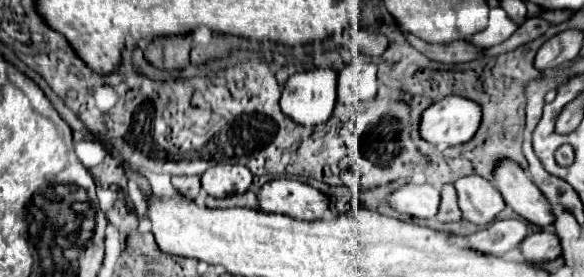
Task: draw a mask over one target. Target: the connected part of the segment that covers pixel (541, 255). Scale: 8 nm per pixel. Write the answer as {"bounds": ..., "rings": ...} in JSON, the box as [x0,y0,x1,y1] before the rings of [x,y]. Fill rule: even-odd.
{"bounds":[519,231,561,261],"rings":[[[541,231],[541,233],[533,233],[529,235],[521,245],[519,251],[523,257],[529,257],[529,261],[549,261],[561,255],[561,241],[555,233],[551,231]]]}

